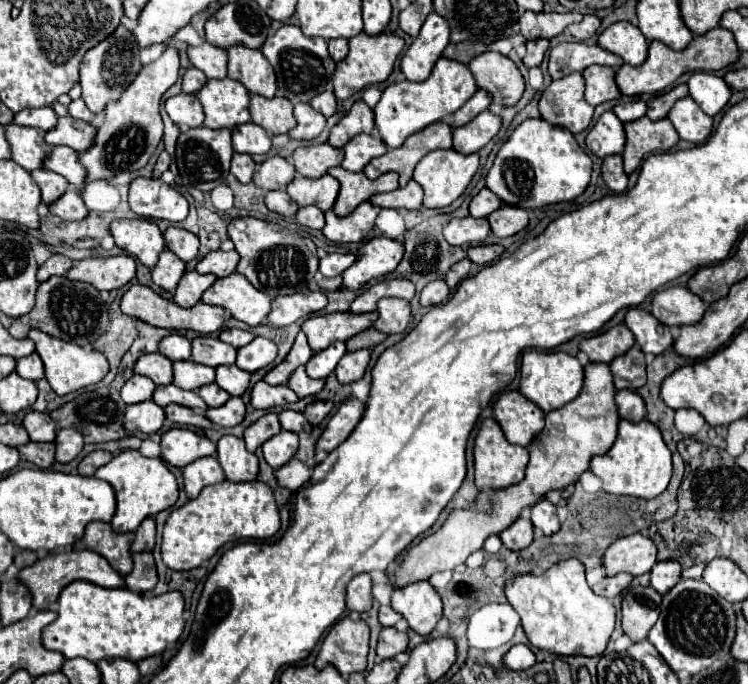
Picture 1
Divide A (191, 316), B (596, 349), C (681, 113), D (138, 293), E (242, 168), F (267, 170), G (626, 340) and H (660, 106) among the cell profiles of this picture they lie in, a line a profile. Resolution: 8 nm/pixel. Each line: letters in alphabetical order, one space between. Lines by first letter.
A D
B G
C
E
F
H

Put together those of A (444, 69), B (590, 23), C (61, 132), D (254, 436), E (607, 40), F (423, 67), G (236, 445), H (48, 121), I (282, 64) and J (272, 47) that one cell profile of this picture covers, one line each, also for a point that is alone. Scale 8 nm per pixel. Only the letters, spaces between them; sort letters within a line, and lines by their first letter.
A
B
C
D
E
F
G
H
I J

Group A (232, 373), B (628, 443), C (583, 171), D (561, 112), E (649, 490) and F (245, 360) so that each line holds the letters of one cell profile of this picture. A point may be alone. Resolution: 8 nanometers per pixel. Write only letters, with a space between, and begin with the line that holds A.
A
B E
C
D
F

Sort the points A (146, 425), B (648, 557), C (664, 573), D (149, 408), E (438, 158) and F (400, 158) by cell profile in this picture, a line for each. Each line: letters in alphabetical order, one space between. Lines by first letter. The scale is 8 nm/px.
A D
B
C
E
F

